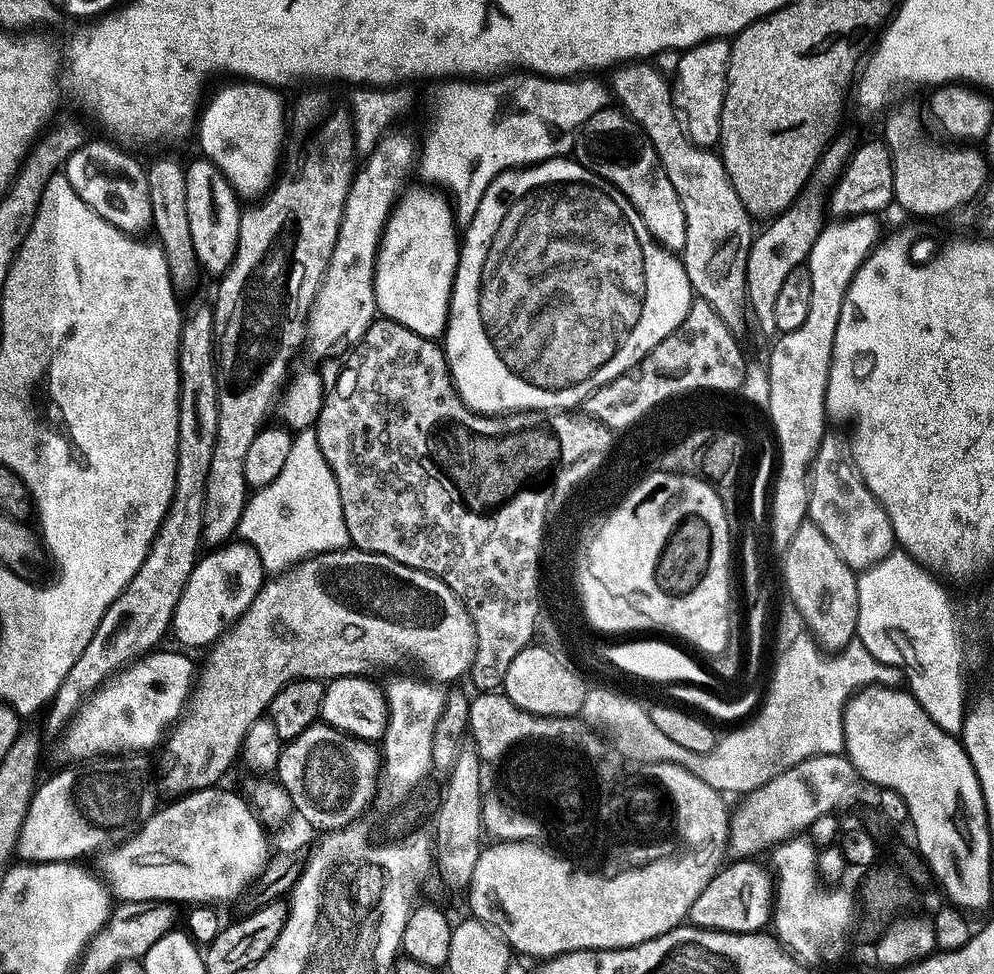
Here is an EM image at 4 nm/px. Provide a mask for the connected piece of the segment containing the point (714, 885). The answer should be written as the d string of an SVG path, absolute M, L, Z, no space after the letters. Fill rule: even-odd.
M740 858L732 863L720 869L702 890L702 898L694 902L688 915L691 927L730 934L764 932L767 924L769 927L774 920L773 873L760 864L752 864L756 862L748 858Z

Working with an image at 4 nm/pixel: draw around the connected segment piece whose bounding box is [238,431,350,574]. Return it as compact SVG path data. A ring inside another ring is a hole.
M315 431L308 435L308 480L300 480L300 476L296 476L296 480L288 480L284 488L273 488L272 485L270 488L272 492L266 491L265 488L259 489L264 494L264 496L260 495L260 500L249 499L244 516L240 519L238 531L243 543L252 547L260 555L265 573L284 574L305 561L311 561L321 553L339 552L349 547L350 541L346 530L345 514L342 510L341 494L333 472L320 450Z

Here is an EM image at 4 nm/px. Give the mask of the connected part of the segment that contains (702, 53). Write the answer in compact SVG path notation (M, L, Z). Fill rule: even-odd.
M727 39L712 40L691 48L680 56L674 78L674 99L677 111L683 114L685 127L692 143L705 150L717 147L721 138L721 118L728 92L729 58L731 43Z

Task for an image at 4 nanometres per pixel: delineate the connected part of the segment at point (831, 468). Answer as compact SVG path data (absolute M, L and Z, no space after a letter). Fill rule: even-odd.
M832 460L825 468L819 468L817 467L810 476L808 520L814 526L818 526L822 534L826 534L826 542L830 542L834 550L838 550L838 558L842 558L846 566L850 566L857 574L863 574L897 551L894 526L890 522L886 509L880 505L878 498L868 489L866 482L851 463L839 464L838 461Z

